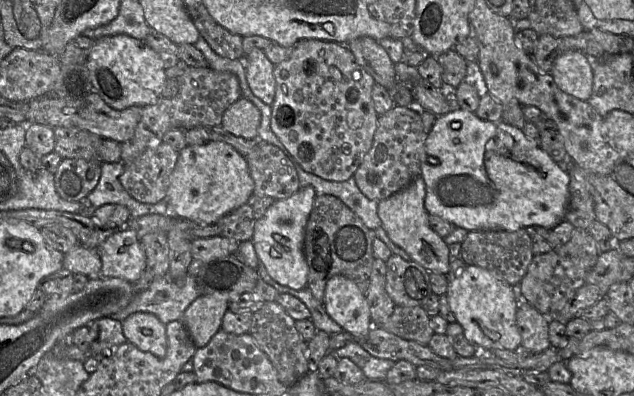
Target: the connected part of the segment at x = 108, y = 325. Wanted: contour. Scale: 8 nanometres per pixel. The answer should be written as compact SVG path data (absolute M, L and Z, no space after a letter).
M112 317L101 318L84 326L88 326L92 331L90 351L97 359L112 353L121 344L127 342L122 323Z

